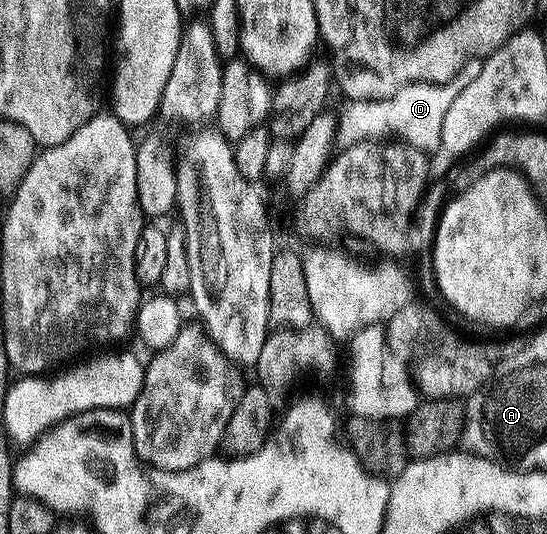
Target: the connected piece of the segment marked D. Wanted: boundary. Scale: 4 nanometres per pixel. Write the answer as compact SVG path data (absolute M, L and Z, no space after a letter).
M468 60L447 82L442 84L408 84L382 100L355 100L337 116L336 143L341 146L361 140L400 138L420 152L433 154L441 147L443 118L460 93L478 77L481 60Z

